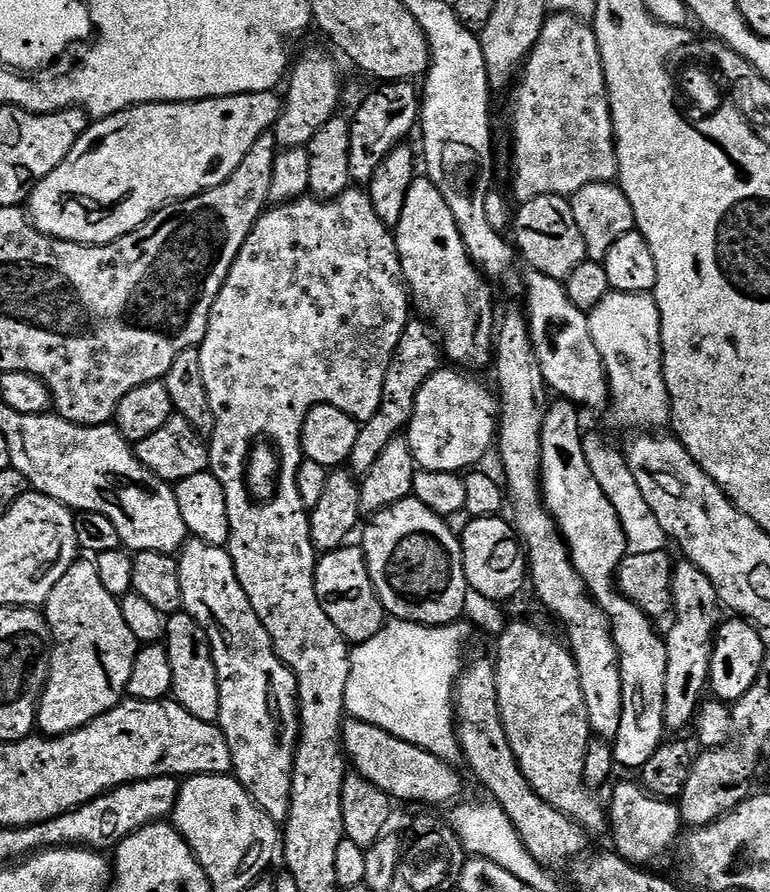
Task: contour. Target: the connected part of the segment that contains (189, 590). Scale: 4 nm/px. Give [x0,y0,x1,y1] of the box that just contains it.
[178,538,300,822]

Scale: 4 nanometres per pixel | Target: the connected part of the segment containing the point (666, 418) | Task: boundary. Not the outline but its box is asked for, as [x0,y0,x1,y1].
[588,291,672,430]

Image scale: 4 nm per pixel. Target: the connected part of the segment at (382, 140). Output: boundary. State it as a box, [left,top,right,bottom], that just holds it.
[350,80,422,185]

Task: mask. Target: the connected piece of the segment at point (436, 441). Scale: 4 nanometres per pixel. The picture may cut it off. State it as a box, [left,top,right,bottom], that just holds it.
[406,366,502,473]

